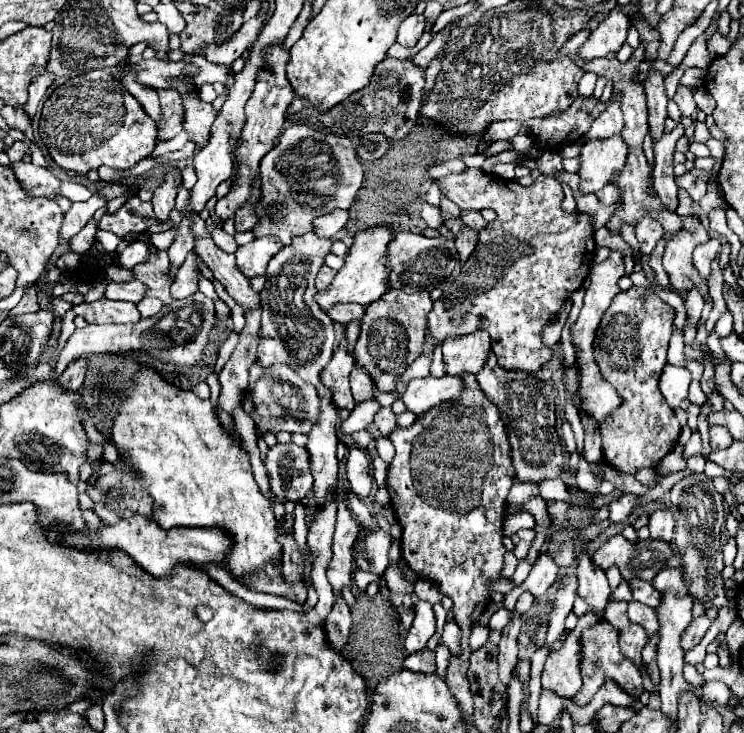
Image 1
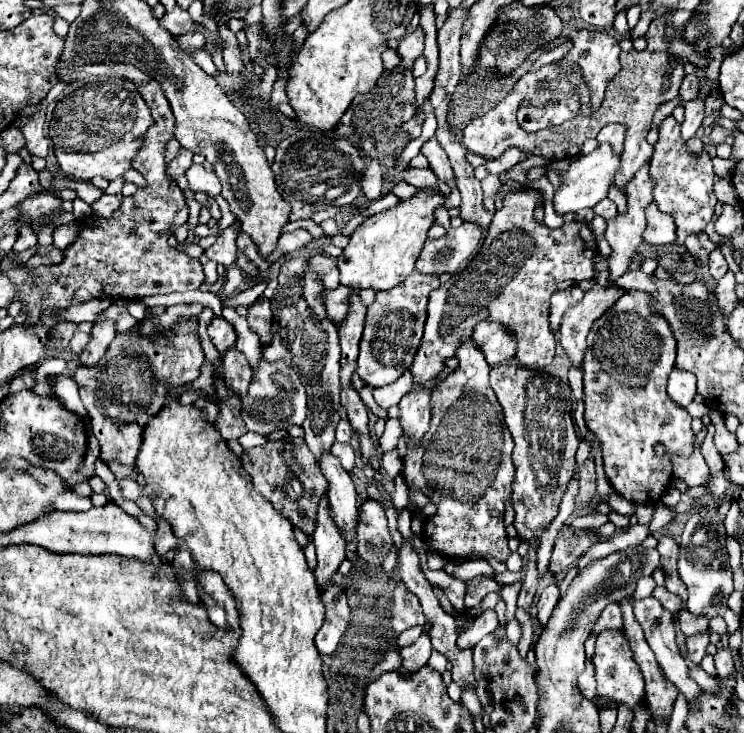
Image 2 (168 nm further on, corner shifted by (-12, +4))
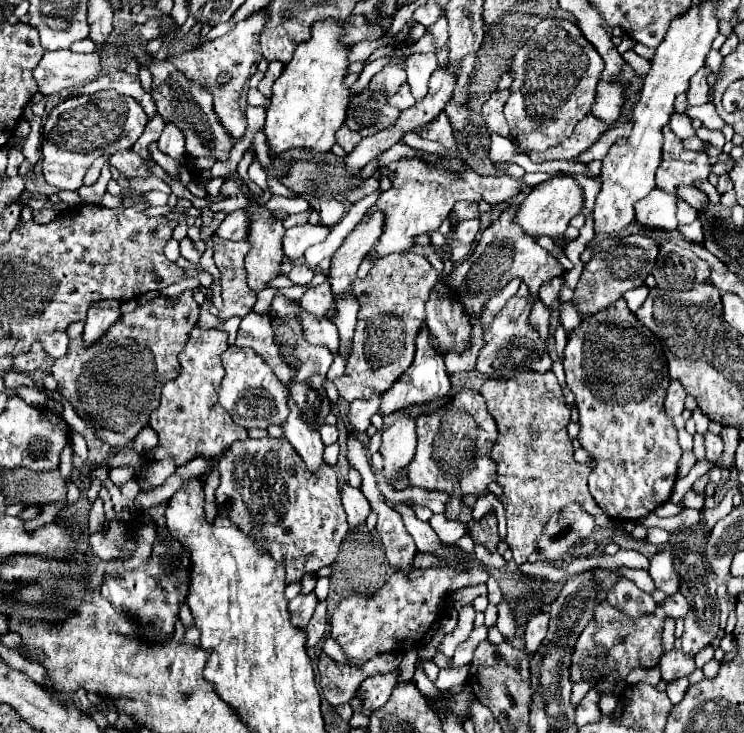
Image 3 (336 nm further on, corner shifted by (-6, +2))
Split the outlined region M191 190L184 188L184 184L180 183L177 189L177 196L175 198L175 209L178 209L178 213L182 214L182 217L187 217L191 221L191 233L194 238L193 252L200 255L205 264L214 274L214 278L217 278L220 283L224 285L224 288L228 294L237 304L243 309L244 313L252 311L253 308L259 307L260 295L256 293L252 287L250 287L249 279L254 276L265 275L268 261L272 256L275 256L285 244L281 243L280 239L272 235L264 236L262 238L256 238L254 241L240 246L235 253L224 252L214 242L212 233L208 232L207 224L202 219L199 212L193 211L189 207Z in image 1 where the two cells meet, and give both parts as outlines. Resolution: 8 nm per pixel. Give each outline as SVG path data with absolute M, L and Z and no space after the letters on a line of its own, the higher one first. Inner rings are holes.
M180 183L179 188L177 189L177 196L175 198L175 209L178 209L178 213L182 214L182 217L187 217L191 221L191 233L194 238L193 252L200 255L205 264L208 265L208 268L214 274L214 278L217 278L220 283L224 285L224 288L228 294L237 304L243 309L244 313L252 311L253 308L259 307L260 295L256 293L252 287L250 287L249 279L240 273L238 267L236 267L235 253L224 252L221 250L218 245L214 242L212 233L208 232L207 224L205 220L202 219L199 212L193 211L189 207L191 190L184 188L184 184Z
M272 235L256 238L254 241L240 246L235 252L236 267L246 278L265 275L268 261L275 256L285 244Z

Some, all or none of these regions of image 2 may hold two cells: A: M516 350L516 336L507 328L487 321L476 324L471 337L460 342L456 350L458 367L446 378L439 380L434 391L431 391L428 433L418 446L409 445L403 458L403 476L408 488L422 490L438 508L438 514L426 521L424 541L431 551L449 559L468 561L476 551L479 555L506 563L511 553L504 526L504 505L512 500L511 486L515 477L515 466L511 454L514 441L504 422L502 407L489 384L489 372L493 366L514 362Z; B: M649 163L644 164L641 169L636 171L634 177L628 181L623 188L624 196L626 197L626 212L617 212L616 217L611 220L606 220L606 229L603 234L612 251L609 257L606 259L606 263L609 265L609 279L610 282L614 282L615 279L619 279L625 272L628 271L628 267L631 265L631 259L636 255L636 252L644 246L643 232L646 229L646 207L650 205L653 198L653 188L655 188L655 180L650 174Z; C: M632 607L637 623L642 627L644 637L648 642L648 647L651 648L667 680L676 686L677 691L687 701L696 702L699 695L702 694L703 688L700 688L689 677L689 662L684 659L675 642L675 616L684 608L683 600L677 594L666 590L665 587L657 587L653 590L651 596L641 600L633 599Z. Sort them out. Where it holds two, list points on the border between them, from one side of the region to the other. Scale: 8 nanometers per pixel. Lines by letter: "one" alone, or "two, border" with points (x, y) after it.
A: two, border (471, 337), (482, 352), (490, 367)
B: one
C: two, border (651, 595), (663, 605), (675, 615)

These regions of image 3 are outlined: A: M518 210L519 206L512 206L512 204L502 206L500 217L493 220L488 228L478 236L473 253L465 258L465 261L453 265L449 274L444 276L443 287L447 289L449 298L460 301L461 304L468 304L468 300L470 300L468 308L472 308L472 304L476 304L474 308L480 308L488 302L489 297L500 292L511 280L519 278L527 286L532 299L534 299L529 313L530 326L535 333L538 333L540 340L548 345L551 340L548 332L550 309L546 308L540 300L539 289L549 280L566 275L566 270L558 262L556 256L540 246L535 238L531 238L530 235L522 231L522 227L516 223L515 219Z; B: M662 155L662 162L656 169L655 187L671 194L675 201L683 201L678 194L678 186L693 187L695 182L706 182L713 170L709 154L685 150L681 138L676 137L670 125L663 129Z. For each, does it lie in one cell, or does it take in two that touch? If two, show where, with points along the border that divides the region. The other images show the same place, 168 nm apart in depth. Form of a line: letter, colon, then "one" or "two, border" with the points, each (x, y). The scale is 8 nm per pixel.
A: one
B: one

